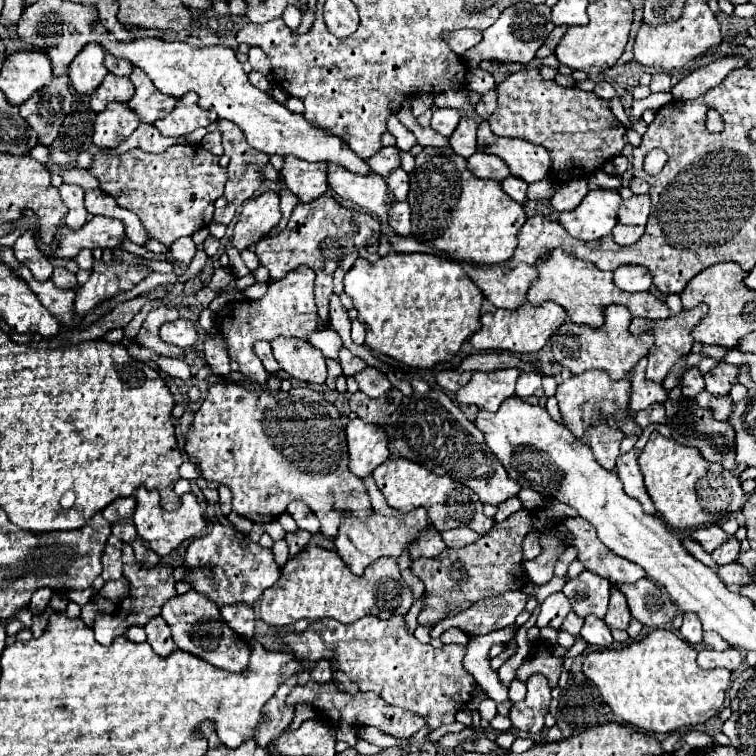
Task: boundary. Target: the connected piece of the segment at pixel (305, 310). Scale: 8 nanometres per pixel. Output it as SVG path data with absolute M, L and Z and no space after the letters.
M301 266L293 272L289 272L283 280L277 282L267 282L267 294L257 300L231 300L227 302L217 314L215 314L215 324L223 338L227 340L229 356L239 364L239 372L243 374L243 380L249 384L263 386L269 380L269 374L265 372L261 360L257 358L253 346L259 340L275 340L279 336L283 338L299 338L307 340L309 334L317 330L331 328L329 322L319 322L317 320L317 306L313 300L313 282L315 282L315 272L309 270L307 266Z

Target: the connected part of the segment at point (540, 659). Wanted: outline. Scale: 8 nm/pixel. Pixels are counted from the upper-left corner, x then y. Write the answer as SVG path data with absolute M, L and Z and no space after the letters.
M537 640L537 642L533 642L533 650L529 654L529 660L525 660L517 668L515 678L521 682L527 682L529 674L543 674L547 678L549 686L555 688L561 672L563 672L563 660L553 656L553 646L543 640Z

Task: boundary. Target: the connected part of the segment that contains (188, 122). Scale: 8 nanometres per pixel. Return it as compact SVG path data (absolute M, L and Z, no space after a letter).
M189 92L177 102L177 106L173 108L171 114L167 114L165 118L155 122L155 128L163 136L175 136L177 138L177 136L189 134L197 128L207 128L215 120L217 120L217 114L207 112L201 106L197 106L197 94Z

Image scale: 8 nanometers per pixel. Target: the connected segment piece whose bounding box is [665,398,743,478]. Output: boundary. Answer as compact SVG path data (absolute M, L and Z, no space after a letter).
M681 398L679 402L665 402L665 410L667 410L667 422L669 422L667 426L673 434L673 440L677 440L683 446L697 448L707 462L719 462L725 470L729 470L733 476L739 478L743 468L739 468L739 464L735 462L735 440L733 440L733 428L729 422L713 420L711 412L699 408L693 398L691 400Z

